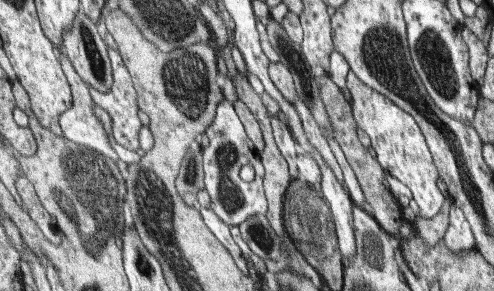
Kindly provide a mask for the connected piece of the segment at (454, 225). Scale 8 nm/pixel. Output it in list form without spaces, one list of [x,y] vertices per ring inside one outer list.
[[[454,202],[450,204],[448,228],[443,240],[454,254],[477,250],[477,239],[472,231],[472,224],[461,207],[456,206]]]

